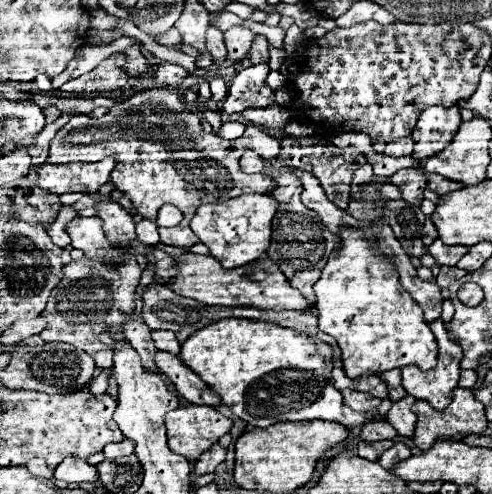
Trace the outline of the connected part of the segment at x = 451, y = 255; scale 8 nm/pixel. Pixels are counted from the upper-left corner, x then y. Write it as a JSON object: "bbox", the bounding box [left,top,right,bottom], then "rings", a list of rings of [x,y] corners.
{"bbox":[429,239,469,265],"rings":[[[435,239],[431,245],[429,245],[429,253],[435,257],[437,265],[457,265],[457,261],[467,253],[469,249],[463,247],[463,245],[443,245],[439,239]]]}

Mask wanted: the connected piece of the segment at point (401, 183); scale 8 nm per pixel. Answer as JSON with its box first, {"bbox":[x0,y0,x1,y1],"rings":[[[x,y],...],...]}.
{"bbox":[389,169,427,205],"rings":[[[401,169],[389,177],[389,183],[401,189],[401,195],[411,205],[421,205],[423,189],[427,185],[427,175],[417,169]]]}

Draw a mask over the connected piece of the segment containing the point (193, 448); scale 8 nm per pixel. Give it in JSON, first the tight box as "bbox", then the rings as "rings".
{"bbox":[165,405,231,461],"rings":[[[185,405],[169,411],[165,429],[169,449],[177,455],[197,461],[197,457],[215,445],[231,429],[231,419],[221,415],[215,407]]]}

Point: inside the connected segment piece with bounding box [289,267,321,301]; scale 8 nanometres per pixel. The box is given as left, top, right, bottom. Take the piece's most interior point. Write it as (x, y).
(303, 280)

